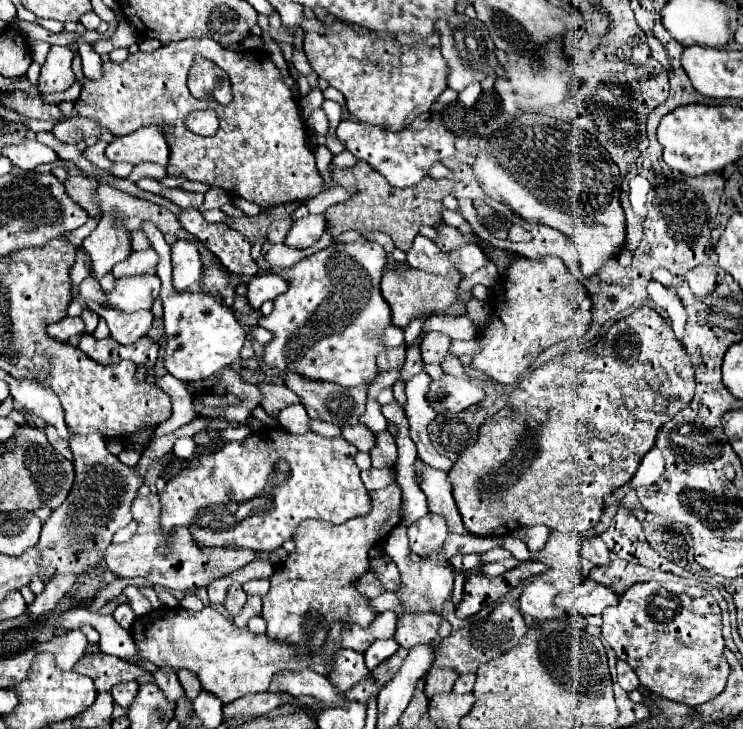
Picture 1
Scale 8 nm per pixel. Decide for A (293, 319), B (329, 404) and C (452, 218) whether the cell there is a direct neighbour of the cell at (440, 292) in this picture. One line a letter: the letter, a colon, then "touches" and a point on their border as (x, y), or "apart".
A: touches (385, 299)
B: apart
C: apart

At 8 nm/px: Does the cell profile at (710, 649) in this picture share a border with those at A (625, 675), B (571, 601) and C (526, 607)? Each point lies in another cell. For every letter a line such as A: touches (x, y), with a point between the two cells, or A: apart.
A: touches (632, 670)
B: touches (608, 607)
C: apart

